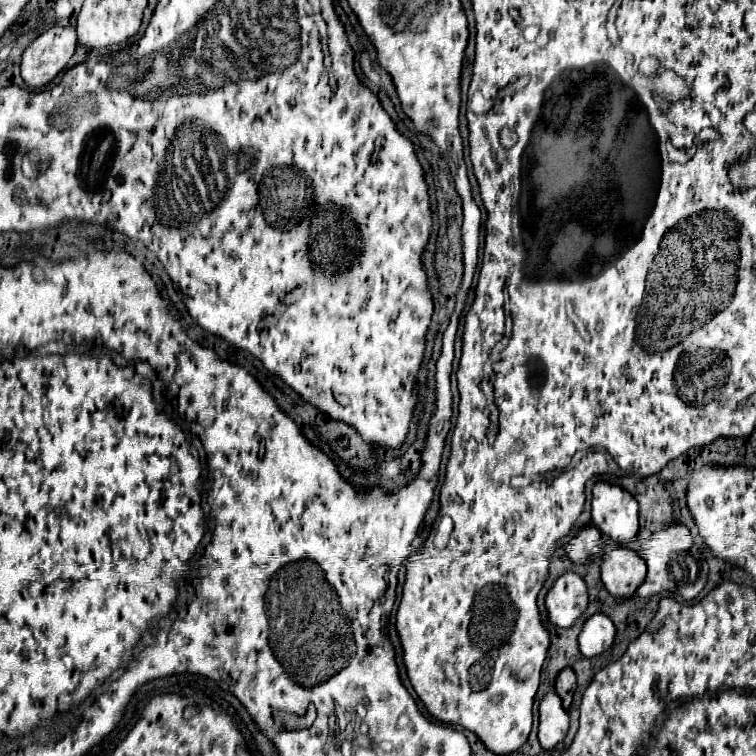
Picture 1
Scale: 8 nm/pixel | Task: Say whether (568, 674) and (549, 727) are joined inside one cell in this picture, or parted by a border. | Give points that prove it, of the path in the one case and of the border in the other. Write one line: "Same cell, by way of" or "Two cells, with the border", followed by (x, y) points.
Two cells, with the border (555, 691), (562, 700), (563, 708), (568, 712)

